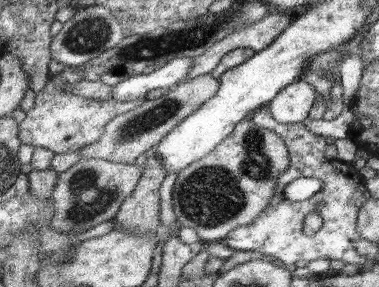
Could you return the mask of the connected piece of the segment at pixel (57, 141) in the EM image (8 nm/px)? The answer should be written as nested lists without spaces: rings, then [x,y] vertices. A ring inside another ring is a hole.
[[[83,66],[66,67],[59,75],[47,83],[46,88],[40,90],[35,97],[35,105],[26,112],[26,117],[18,124],[20,128],[19,138],[23,144],[46,148],[54,154],[65,154],[65,152],[77,152],[83,147],[93,144],[106,128],[106,124],[117,115],[128,110],[137,108],[145,102],[145,98],[119,102],[115,100],[92,100],[75,96],[66,90],[62,90],[63,83],[74,83],[84,78]]]

